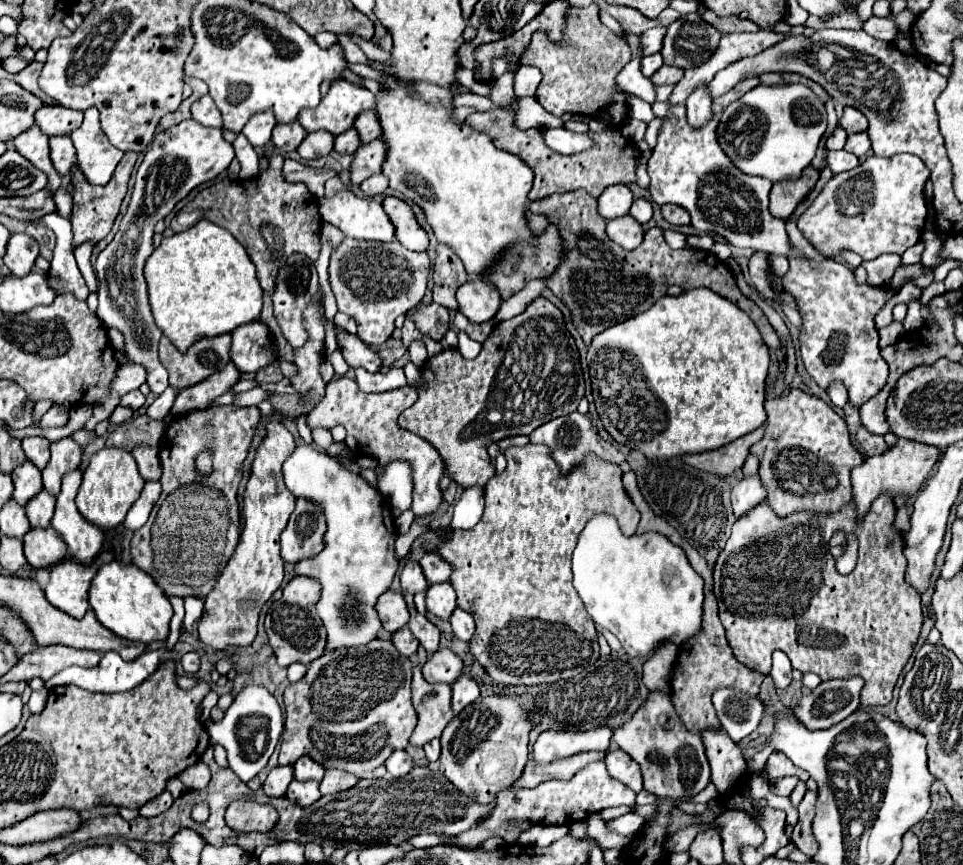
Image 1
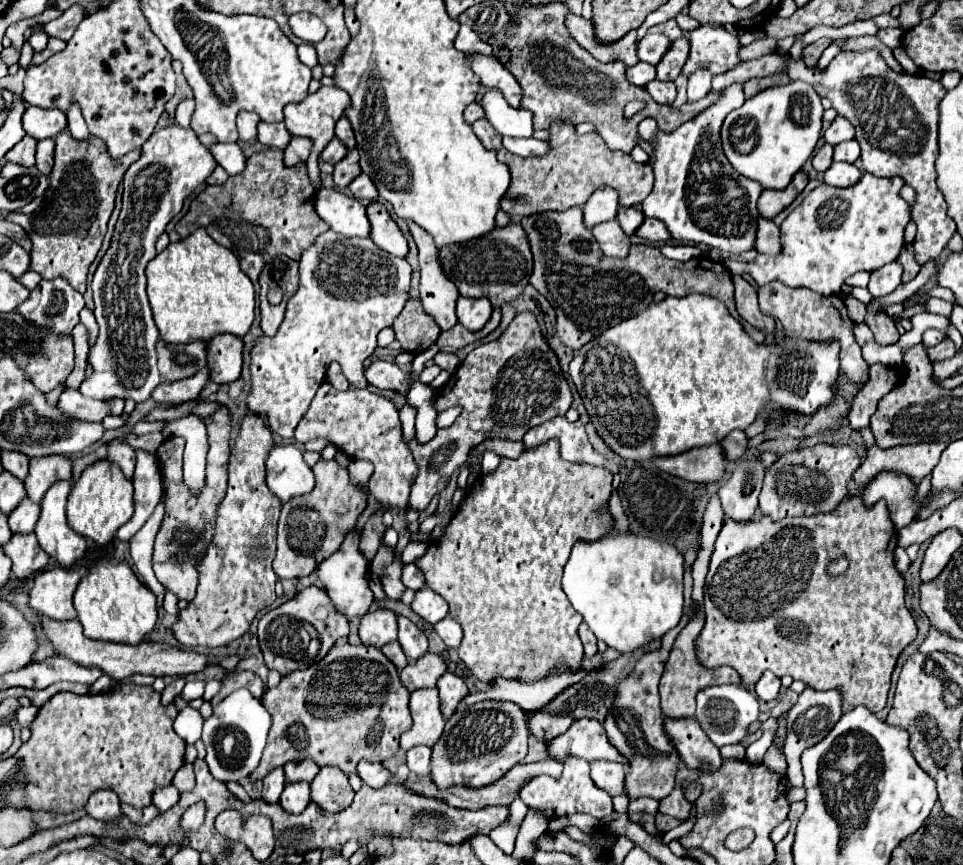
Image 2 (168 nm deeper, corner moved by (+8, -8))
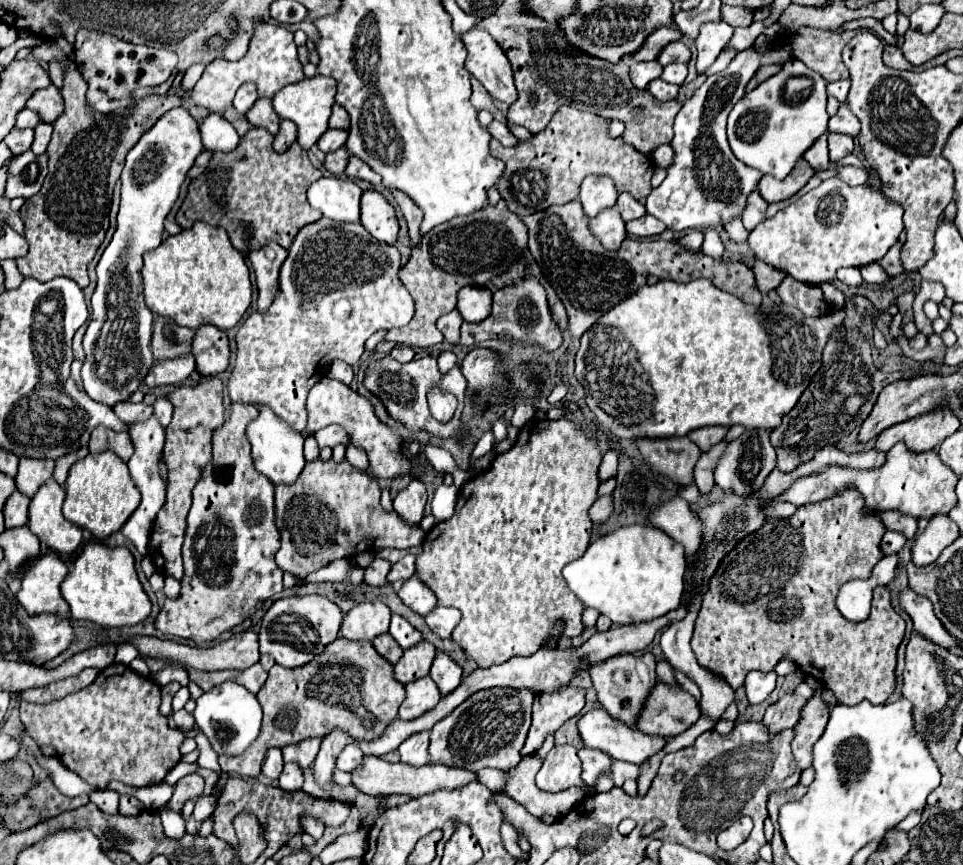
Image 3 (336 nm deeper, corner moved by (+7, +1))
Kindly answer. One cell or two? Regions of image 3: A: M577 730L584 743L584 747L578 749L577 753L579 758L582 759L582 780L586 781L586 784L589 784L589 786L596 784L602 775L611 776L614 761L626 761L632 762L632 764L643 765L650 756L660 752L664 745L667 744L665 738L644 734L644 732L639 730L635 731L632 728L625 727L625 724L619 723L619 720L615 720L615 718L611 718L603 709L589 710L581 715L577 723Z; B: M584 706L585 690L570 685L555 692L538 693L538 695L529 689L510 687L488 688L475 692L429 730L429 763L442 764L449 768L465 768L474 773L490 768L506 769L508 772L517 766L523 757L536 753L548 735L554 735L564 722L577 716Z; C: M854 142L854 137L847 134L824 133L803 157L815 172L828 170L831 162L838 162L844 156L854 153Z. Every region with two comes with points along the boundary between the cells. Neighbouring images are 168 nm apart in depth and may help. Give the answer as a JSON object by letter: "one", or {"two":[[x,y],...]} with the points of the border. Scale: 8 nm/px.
{"A":{"two":[[584,747],[601,750],[615,760]]},"B":{"two":[[535,695],[532,700],[529,728],[520,750],[522,757]]},"C":{"two":[[827,133],[828,156],[831,161]]}}

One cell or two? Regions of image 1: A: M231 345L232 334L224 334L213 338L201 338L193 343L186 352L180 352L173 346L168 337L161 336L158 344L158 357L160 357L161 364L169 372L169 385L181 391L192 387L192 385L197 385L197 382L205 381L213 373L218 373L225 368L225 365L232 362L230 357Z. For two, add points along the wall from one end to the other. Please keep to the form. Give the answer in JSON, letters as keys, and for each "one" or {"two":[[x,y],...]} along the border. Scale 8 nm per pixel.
{"A":"one"}

